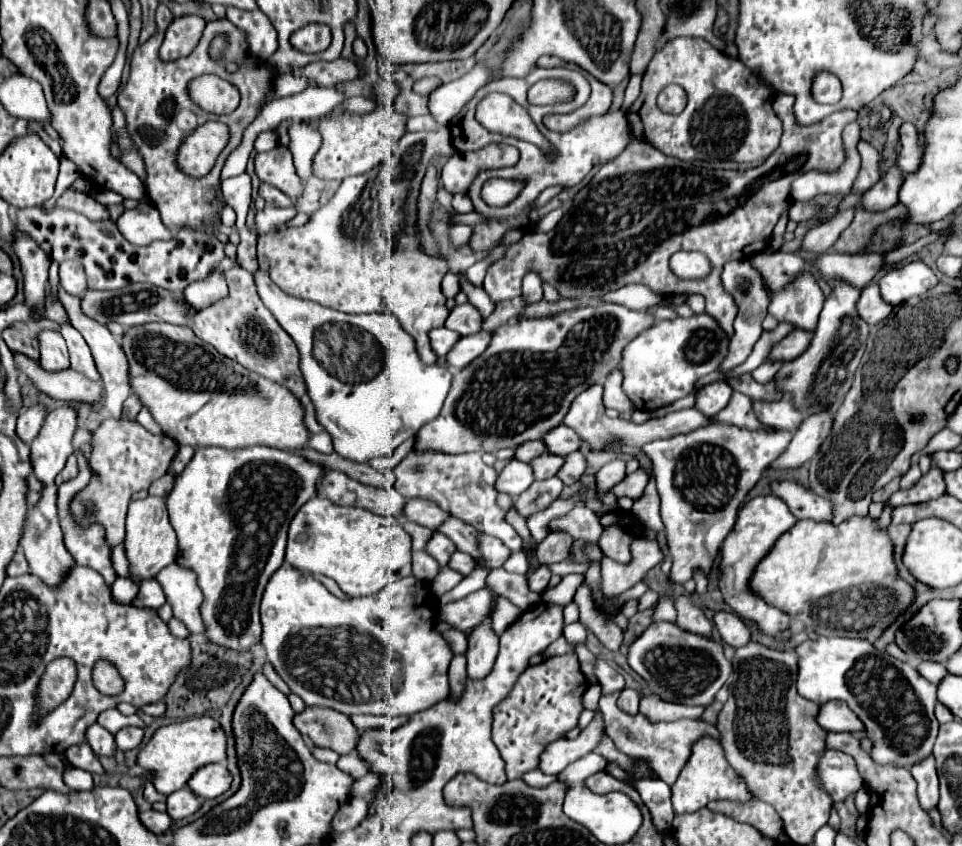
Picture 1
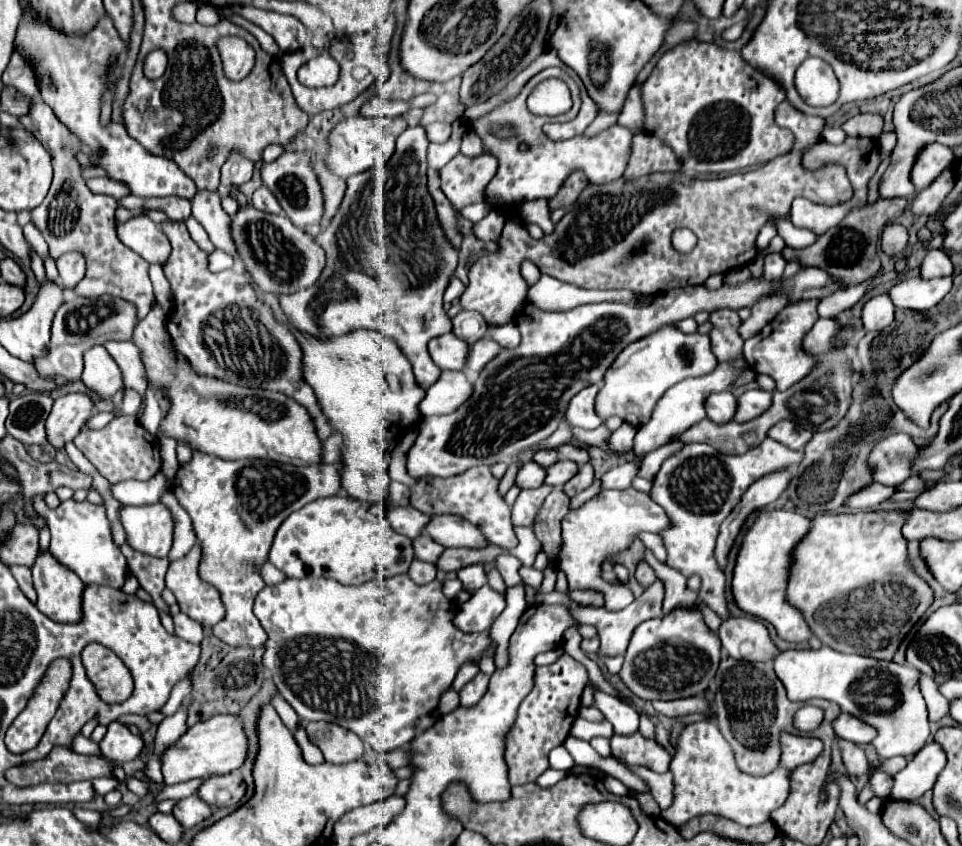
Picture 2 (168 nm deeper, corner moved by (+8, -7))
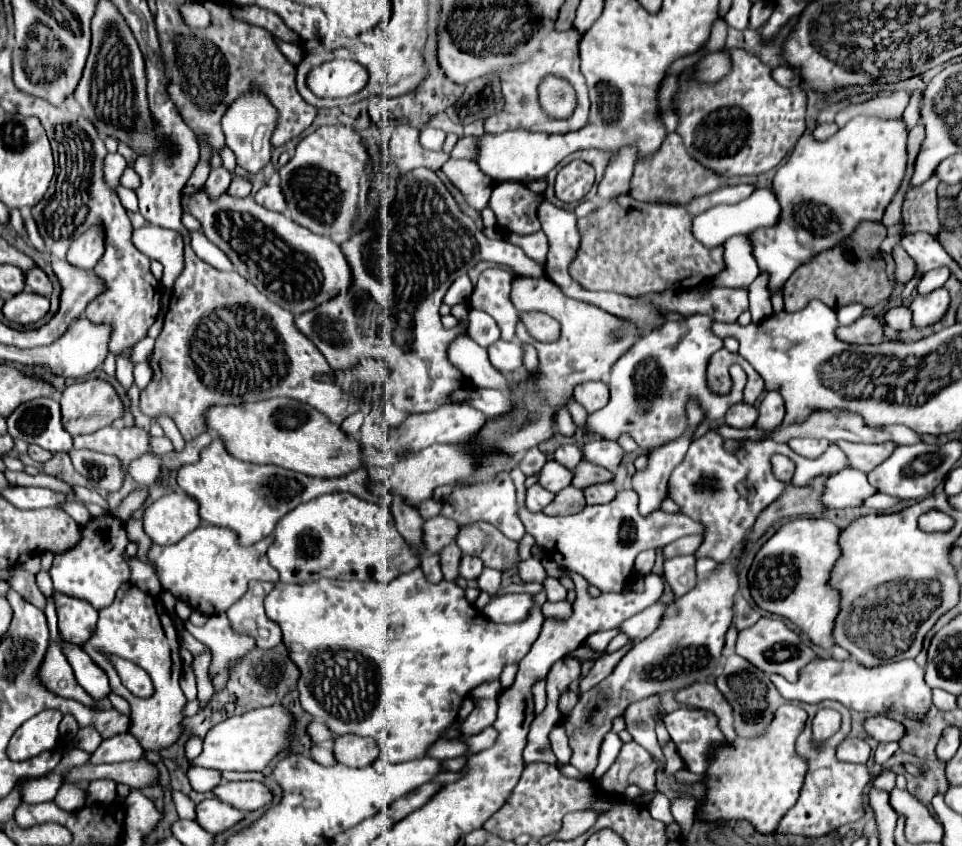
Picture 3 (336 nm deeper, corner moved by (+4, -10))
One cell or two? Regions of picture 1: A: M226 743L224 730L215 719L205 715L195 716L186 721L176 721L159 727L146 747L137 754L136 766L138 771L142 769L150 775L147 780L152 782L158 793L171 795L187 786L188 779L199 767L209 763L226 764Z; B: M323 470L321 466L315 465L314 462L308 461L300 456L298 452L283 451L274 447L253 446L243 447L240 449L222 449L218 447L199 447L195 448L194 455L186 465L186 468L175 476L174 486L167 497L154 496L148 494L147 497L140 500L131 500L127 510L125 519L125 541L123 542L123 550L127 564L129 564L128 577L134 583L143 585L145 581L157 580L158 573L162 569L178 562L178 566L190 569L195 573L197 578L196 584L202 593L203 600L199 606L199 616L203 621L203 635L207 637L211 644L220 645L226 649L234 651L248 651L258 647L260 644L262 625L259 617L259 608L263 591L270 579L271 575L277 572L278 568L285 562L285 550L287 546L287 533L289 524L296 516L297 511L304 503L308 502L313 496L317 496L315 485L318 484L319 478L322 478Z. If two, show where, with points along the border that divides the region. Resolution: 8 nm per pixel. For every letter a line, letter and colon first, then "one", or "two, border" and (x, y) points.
A: one
B: two, border (165, 498), (169, 524), (176, 536), (176, 561)

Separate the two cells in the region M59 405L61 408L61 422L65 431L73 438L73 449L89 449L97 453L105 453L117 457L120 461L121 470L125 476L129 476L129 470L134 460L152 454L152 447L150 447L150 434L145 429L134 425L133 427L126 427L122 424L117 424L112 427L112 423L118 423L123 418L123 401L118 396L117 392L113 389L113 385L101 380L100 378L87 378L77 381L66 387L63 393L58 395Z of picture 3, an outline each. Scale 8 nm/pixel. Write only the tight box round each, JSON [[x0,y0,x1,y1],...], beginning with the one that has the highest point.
[[58,377,123,438],[73,424,152,477]]

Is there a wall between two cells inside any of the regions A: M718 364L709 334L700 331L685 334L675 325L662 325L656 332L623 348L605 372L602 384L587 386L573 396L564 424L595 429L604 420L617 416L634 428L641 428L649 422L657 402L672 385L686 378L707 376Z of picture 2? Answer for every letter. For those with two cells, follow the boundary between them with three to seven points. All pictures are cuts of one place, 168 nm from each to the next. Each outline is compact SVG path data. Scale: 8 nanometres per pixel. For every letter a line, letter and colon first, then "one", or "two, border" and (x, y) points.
A: two, border (601, 384), (594, 398), (594, 410), (602, 421)

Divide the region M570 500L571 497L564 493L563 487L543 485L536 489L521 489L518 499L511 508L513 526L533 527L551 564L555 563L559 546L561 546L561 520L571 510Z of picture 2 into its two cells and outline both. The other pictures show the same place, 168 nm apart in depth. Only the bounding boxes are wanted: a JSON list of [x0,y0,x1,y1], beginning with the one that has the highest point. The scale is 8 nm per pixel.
[[511,485,553,527],[533,487,571,564]]

